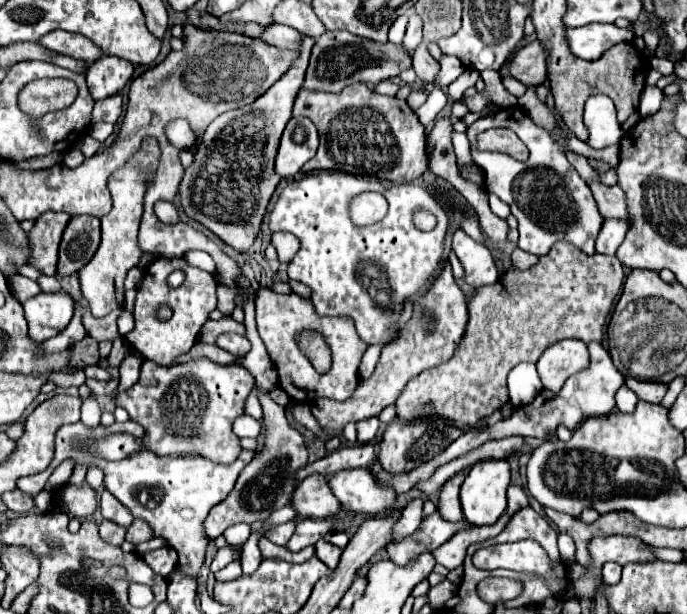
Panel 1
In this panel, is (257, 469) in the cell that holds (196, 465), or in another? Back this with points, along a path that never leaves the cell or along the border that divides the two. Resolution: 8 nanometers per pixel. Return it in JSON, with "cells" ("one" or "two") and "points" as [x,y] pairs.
{"cells":"two","points":[[204,521],[208,517],[210,510],[228,497],[228,494],[234,489],[240,472],[252,461],[252,458],[257,453]]}

